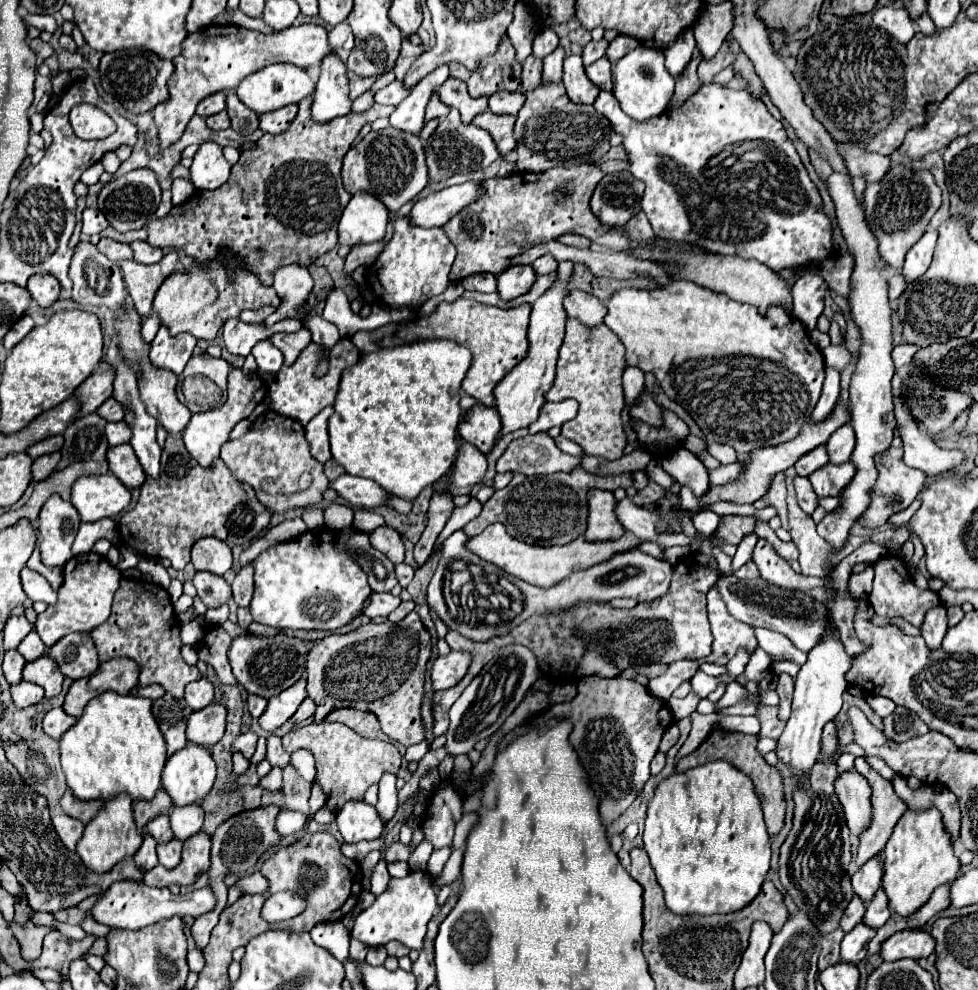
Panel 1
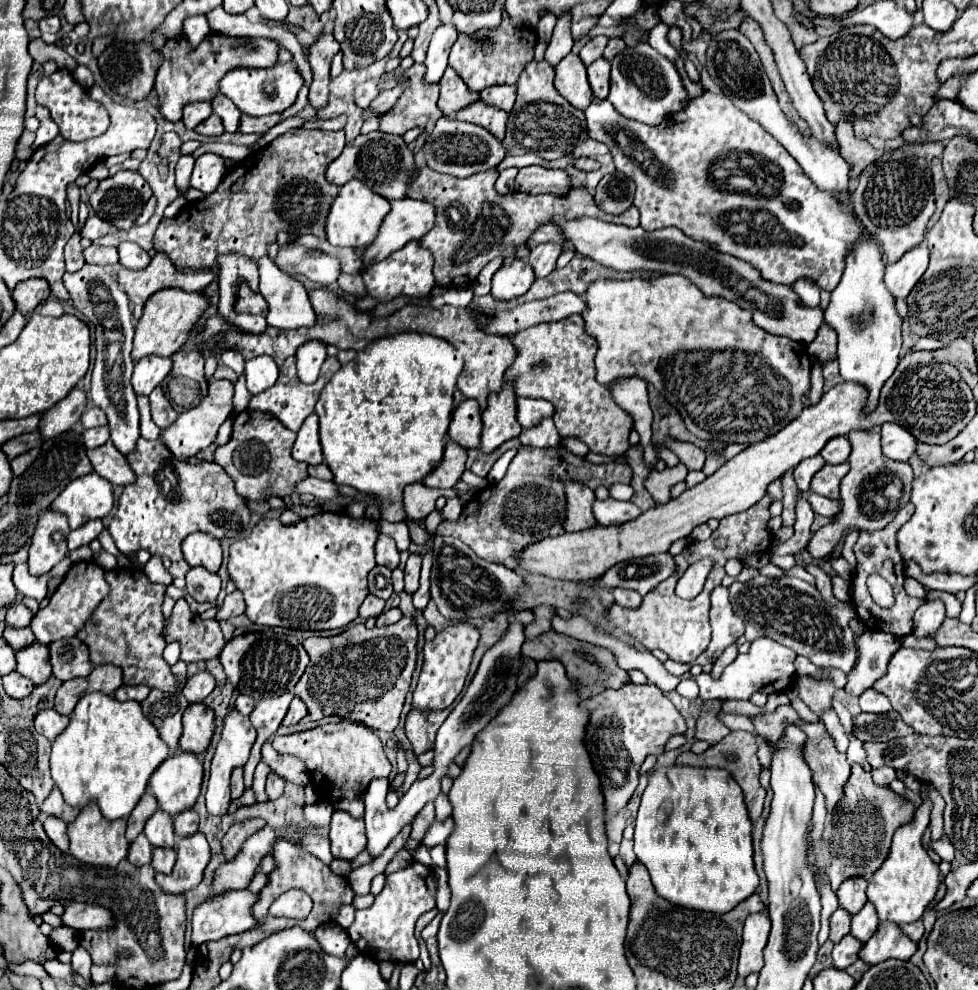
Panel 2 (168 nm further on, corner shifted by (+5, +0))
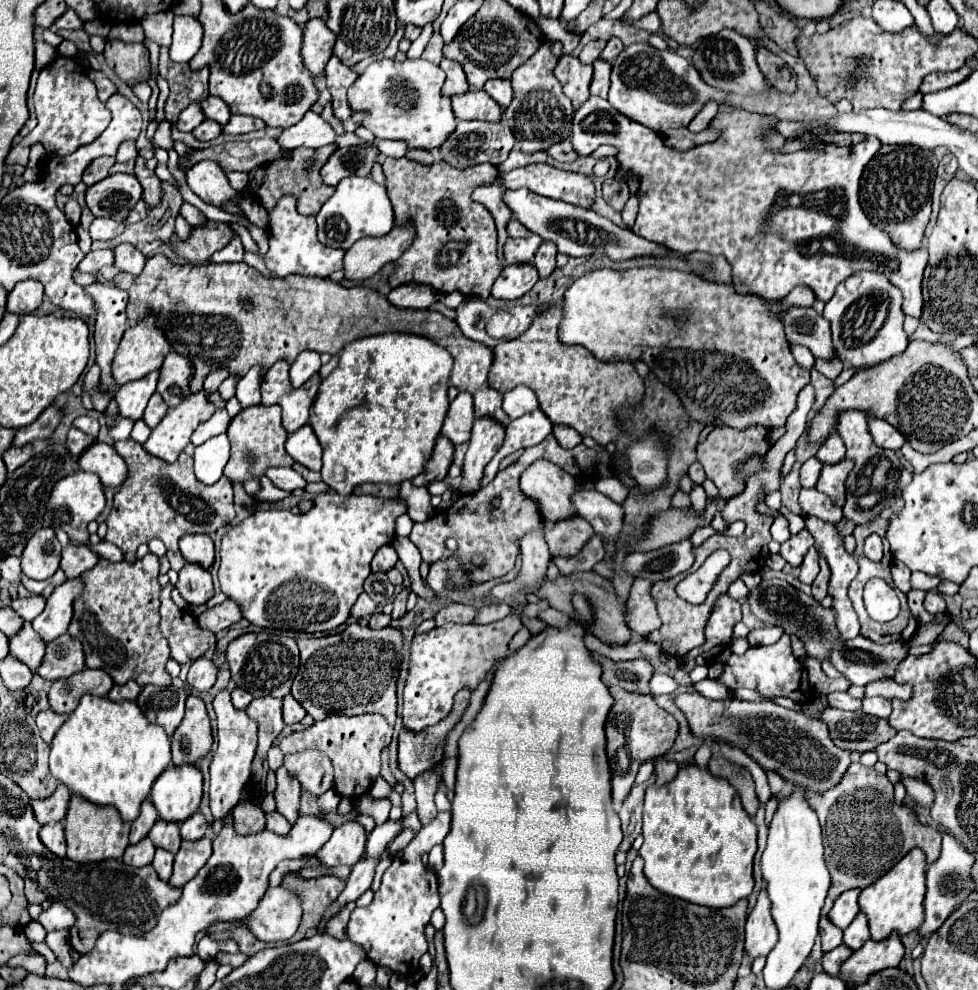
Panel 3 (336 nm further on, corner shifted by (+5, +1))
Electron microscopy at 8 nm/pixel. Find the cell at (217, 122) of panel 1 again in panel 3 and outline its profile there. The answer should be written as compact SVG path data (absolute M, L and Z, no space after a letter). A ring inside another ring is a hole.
M206 119L206 121L202 121L192 133L194 133L194 137L200 139L200 141L210 141L210 139L216 139L218 135L222 135L222 127L220 127L218 123Z

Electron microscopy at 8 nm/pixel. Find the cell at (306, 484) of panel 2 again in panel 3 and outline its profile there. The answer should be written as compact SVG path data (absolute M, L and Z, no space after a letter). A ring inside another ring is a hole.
M274 467L274 469L268 469L266 471L266 477L280 489L292 493L296 489L304 489L306 487L306 481L302 479L302 475L298 475L294 469L290 467Z

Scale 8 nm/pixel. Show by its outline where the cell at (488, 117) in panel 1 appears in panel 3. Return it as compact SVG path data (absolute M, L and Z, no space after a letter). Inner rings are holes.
M468 91L466 95L452 97L452 109L456 119L478 119L478 121L500 121L500 105L486 95L486 91Z

